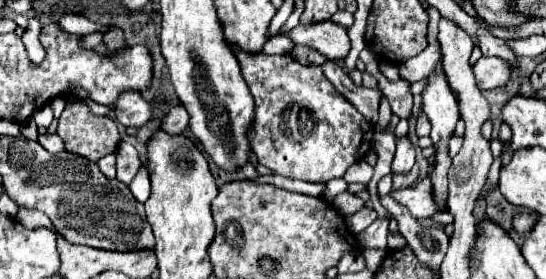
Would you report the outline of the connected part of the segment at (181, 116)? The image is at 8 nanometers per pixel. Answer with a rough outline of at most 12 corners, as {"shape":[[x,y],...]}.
{"shape":[[182,103],[168,111],[162,127],[168,133],[182,133],[190,123]]}

